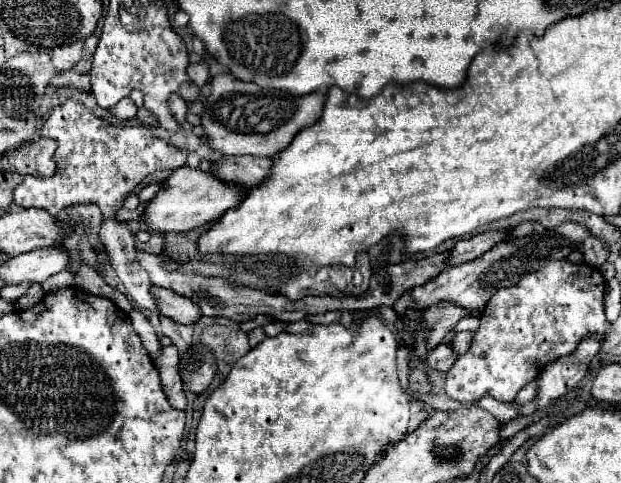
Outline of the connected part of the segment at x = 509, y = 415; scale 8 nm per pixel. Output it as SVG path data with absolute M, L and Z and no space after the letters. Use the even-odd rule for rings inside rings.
M482 397L478 401L474 401L476 407L492 413L498 421L510 421L510 419L516 419L518 417L518 407L512 405L512 403L500 403L496 399L490 399L490 397Z

